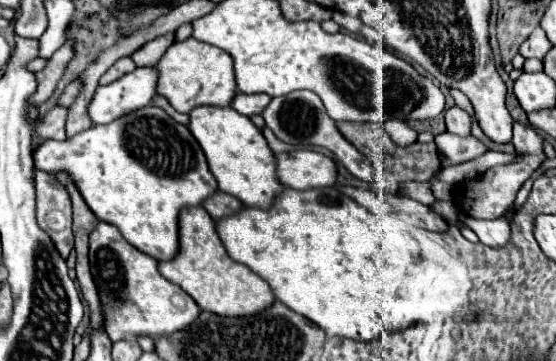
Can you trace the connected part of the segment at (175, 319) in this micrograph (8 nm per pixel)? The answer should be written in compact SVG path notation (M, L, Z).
M100 222L90 234L90 270L100 294L104 328L112 342L126 336L152 336L174 334L190 326L200 316L200 306L176 284L168 282L158 272L158 262L128 244L116 226Z

